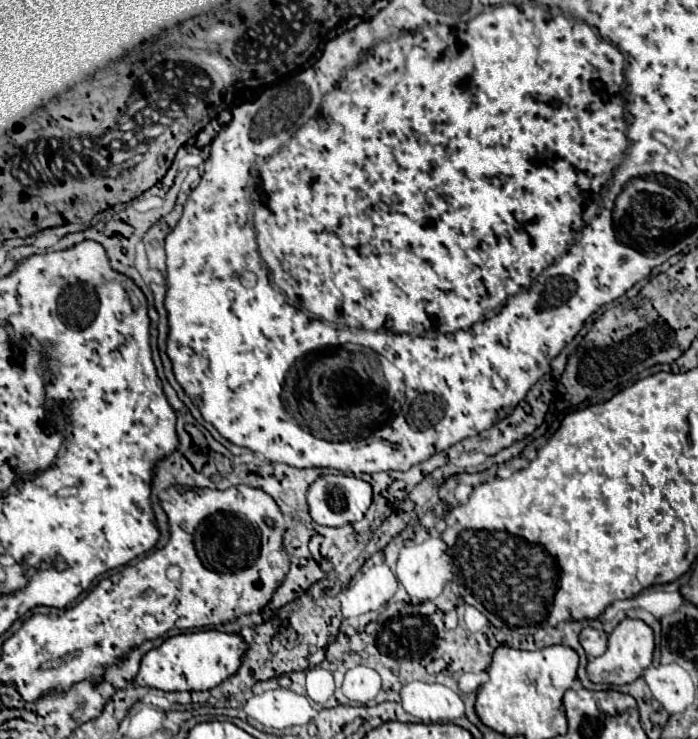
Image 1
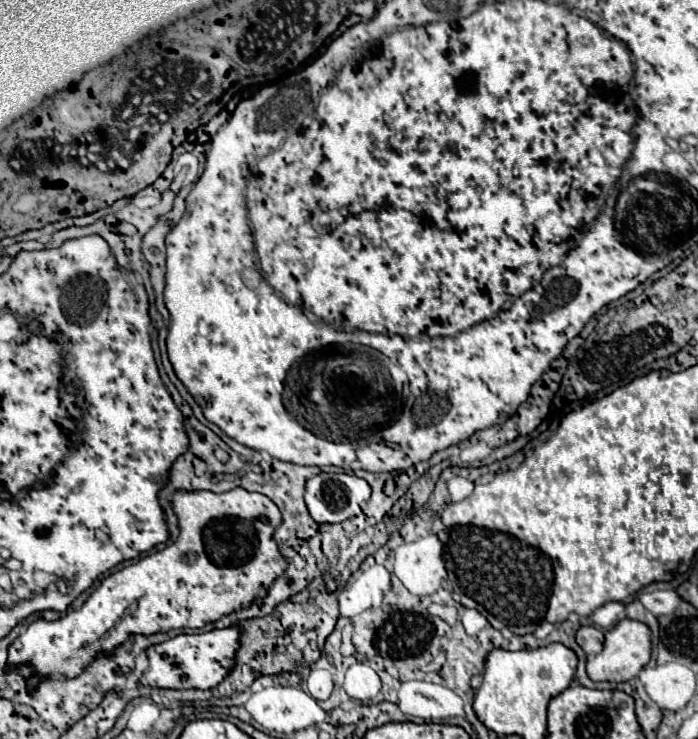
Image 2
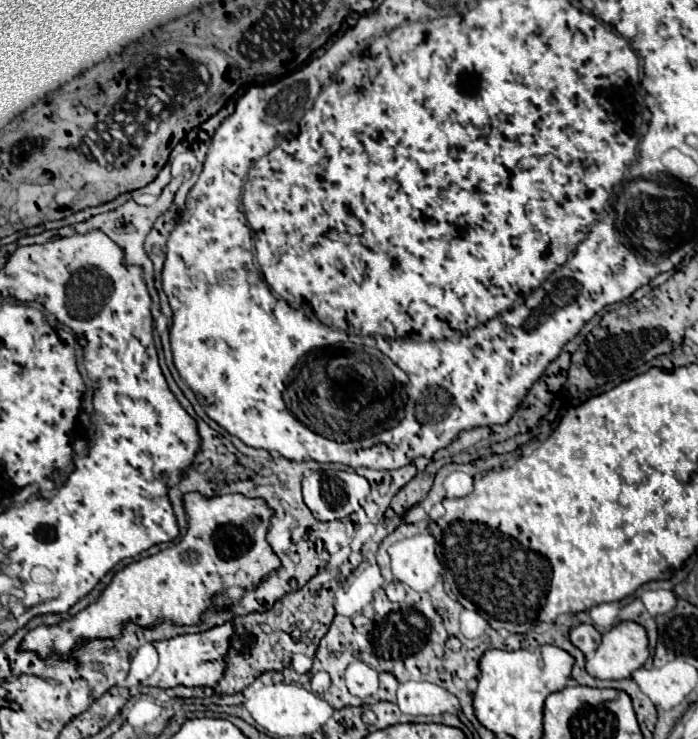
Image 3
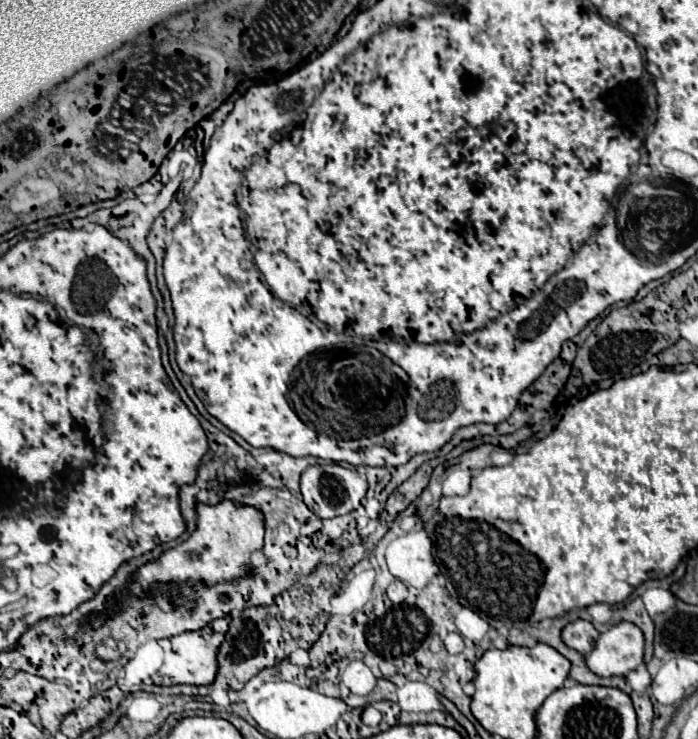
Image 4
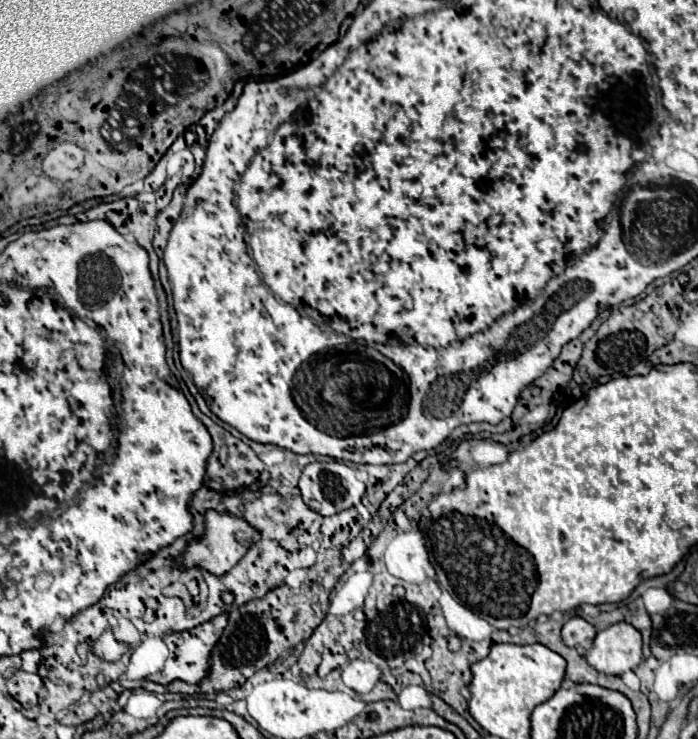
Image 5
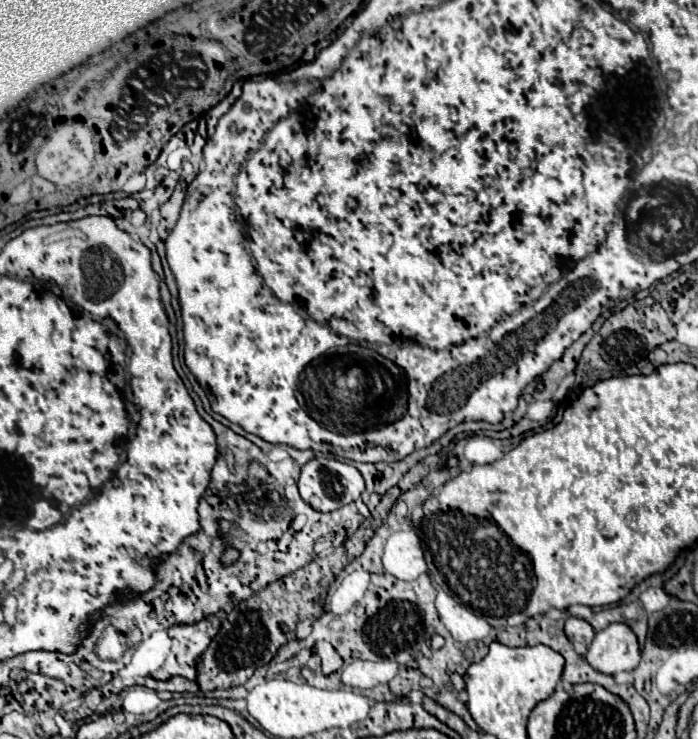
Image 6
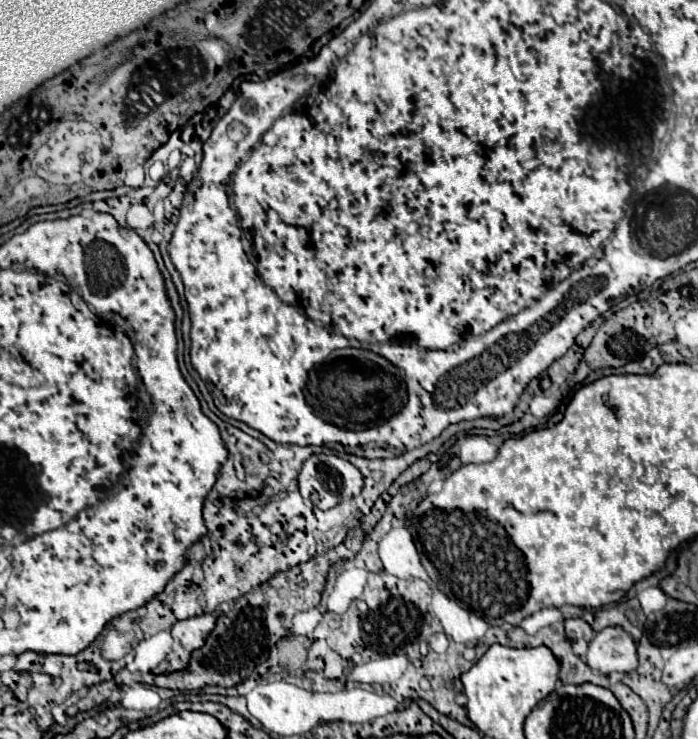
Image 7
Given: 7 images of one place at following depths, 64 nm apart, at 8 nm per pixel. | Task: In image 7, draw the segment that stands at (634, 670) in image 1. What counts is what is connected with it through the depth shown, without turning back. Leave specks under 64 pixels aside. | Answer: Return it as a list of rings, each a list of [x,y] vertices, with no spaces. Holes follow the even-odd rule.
[[[604,628],[590,642],[586,664],[602,674],[632,672],[638,666],[636,644],[622,628]]]

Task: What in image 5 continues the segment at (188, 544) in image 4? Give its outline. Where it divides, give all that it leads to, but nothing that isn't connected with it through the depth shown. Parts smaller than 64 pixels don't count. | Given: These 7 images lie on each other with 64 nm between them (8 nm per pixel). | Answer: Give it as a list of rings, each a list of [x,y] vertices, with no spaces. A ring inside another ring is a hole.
[[[208,510],[206,512],[206,534],[204,534],[204,538],[202,540],[194,540],[188,546],[186,554],[182,558],[178,558],[178,562],[182,566],[186,566],[186,568],[192,568],[192,566],[208,568],[208,572],[212,572],[212,574],[224,574],[224,572],[228,572],[232,566],[236,566],[240,562],[240,558],[248,550],[248,544],[236,542],[236,538],[234,538],[234,532],[236,530],[242,530],[244,532],[248,544],[258,538],[258,532],[252,530],[246,522],[242,522],[242,520],[238,520],[238,518],[230,516],[230,514],[218,514],[214,510]]]

